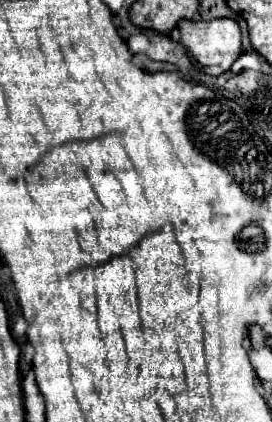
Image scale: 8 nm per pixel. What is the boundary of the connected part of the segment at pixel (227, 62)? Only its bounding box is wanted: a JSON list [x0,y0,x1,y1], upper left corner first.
[180,19,240,75]

